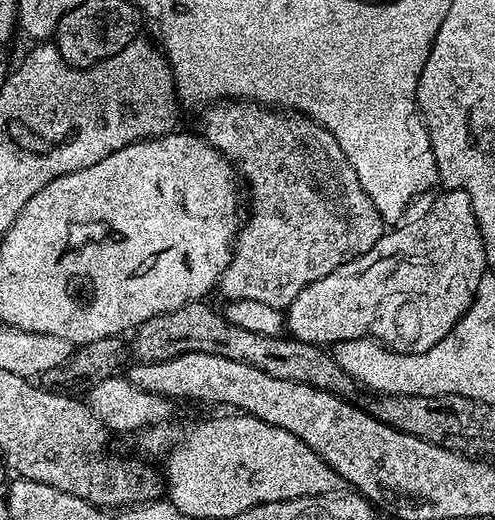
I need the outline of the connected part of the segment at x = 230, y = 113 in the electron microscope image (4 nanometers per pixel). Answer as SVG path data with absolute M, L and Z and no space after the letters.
M245 99L215 101L205 106L201 113L202 129L200 128L200 135L202 138L216 151L224 154L230 164L234 166L239 178L245 184L246 181L250 184L250 218L247 221L245 218L241 222L238 236L234 238L234 253L230 257L230 262L220 282L220 293L222 289L227 302L239 301L240 299L257 299L260 303L268 303L268 307L285 311L289 309L292 299L296 299L296 295L300 295L300 291L304 291L304 287L316 283L316 279L324 279L324 275L332 275L332 271L336 271L336 267L364 255L382 238L384 232L384 226L382 226L383 214L374 206L372 199L360 187L360 179L356 179L356 171L352 171L340 143L336 143L334 136L323 125L313 121L305 113L283 111L278 107L267 107Z

